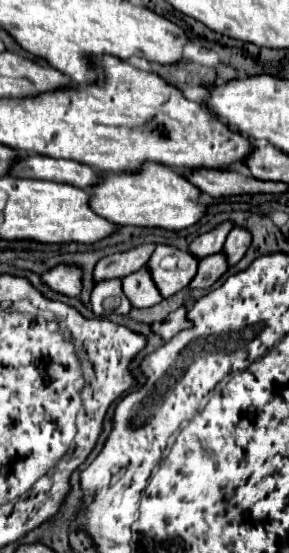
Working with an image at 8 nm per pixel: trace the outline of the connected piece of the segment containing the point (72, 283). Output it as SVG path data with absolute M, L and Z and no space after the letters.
M56 266L48 272L44 272L40 278L50 290L54 290L58 294L64 294L64 296L78 296L80 294L82 272L76 266Z

